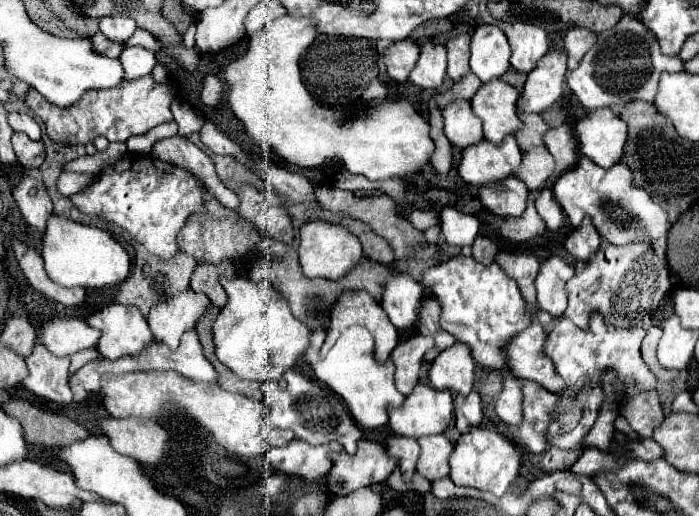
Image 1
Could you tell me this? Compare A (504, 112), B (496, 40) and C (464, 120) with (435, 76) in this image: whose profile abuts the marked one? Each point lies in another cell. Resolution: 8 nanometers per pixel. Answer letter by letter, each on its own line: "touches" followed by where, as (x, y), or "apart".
A: apart
B: apart
C: apart

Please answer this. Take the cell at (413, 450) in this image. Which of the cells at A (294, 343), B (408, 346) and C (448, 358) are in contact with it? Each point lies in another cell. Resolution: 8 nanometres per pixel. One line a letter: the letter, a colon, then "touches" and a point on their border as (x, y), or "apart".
A: apart
B: apart
C: apart

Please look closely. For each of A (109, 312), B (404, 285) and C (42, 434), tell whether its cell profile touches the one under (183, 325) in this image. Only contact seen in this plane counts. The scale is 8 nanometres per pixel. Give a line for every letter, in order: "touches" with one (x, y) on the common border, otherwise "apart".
A: touches (150, 329)
B: apart
C: apart

